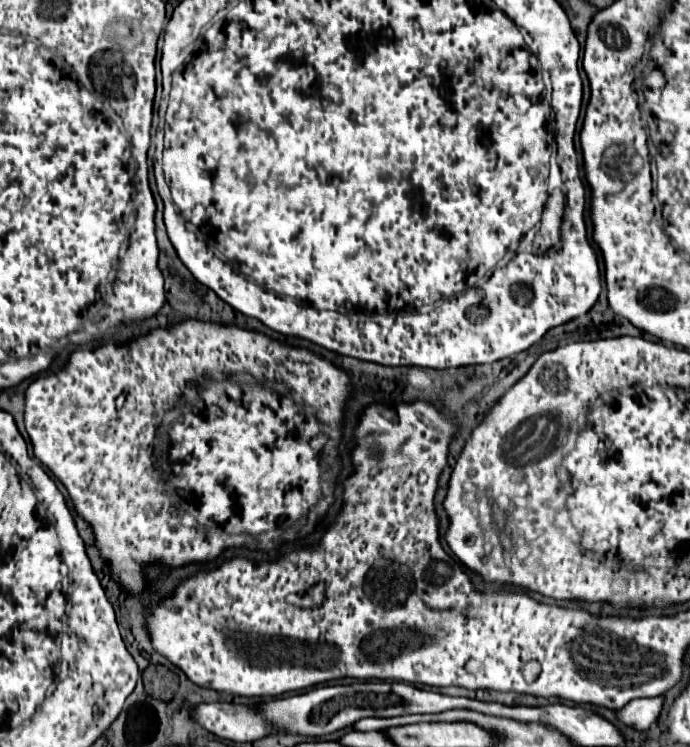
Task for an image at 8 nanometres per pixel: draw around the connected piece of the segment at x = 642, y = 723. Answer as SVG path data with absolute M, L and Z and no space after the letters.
M663 696L657 698L641 698L631 700L627 706L617 710L617 718L635 730L649 730L649 726L657 720L663 706Z

